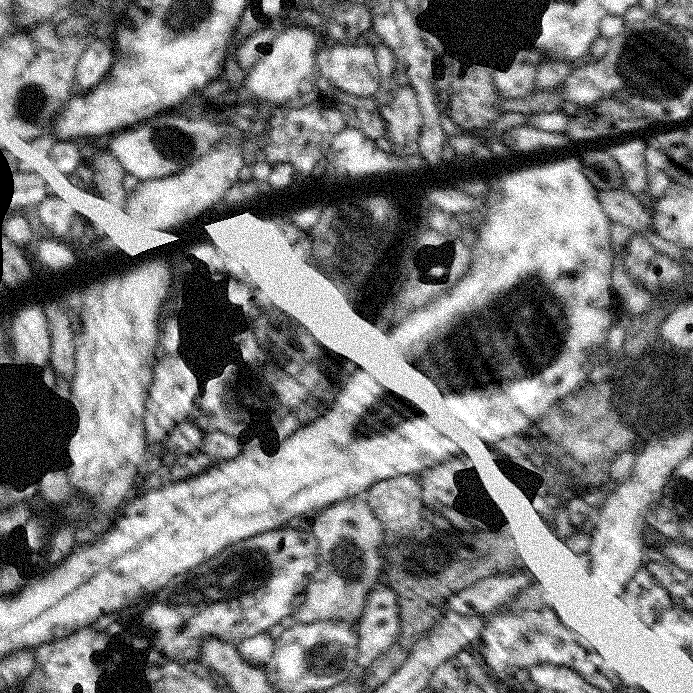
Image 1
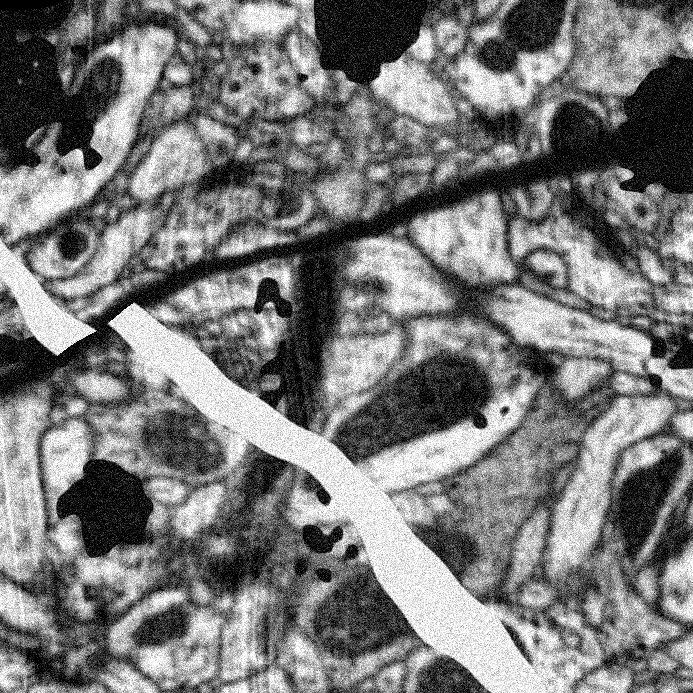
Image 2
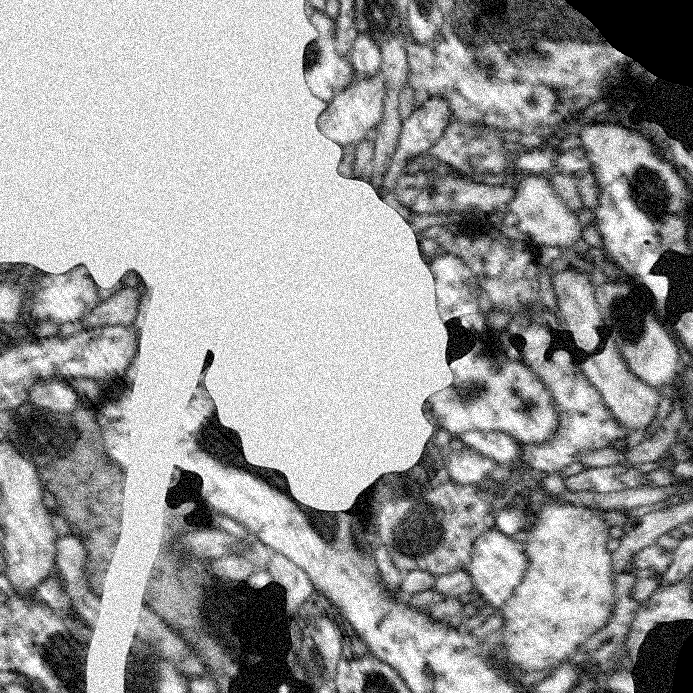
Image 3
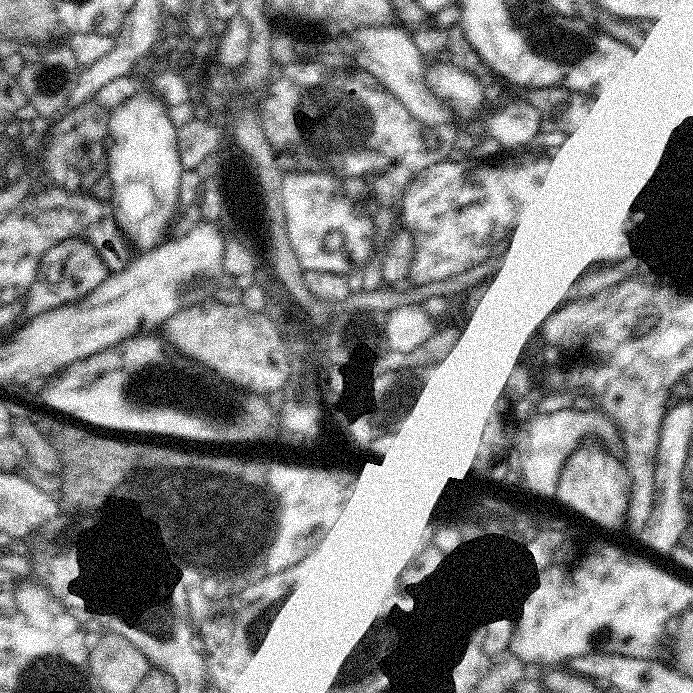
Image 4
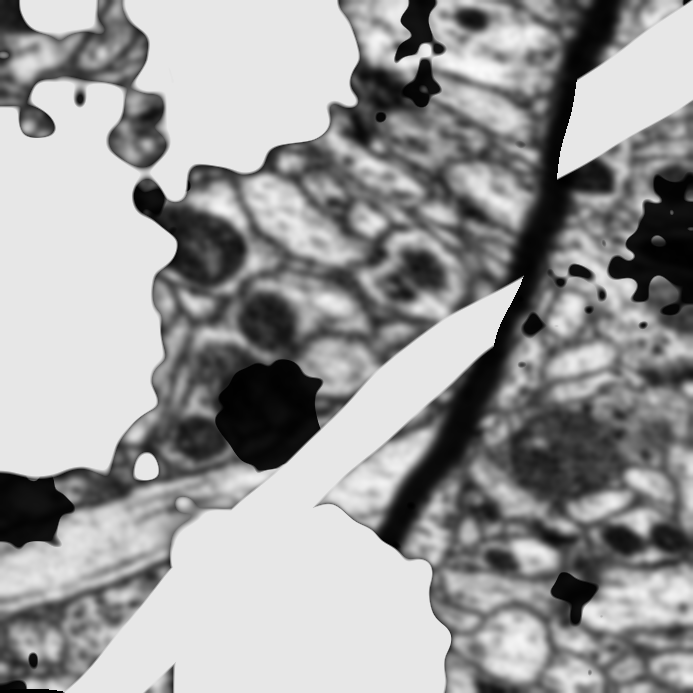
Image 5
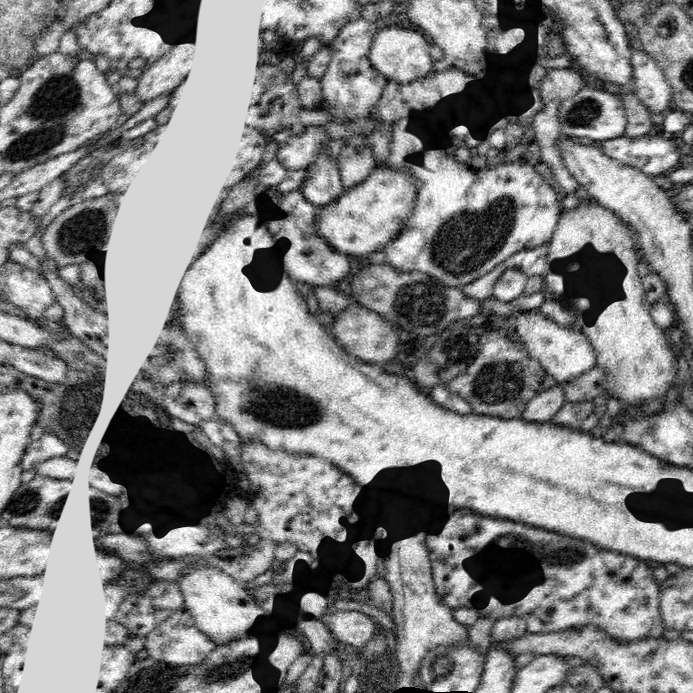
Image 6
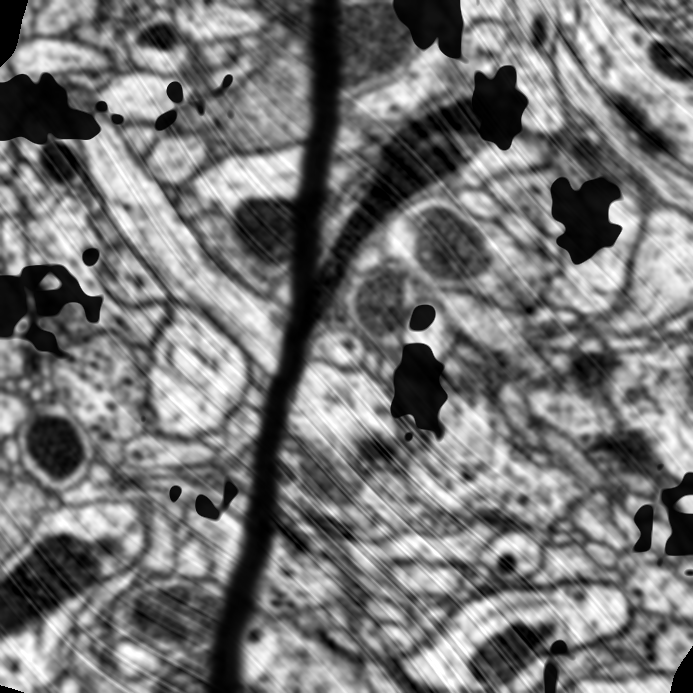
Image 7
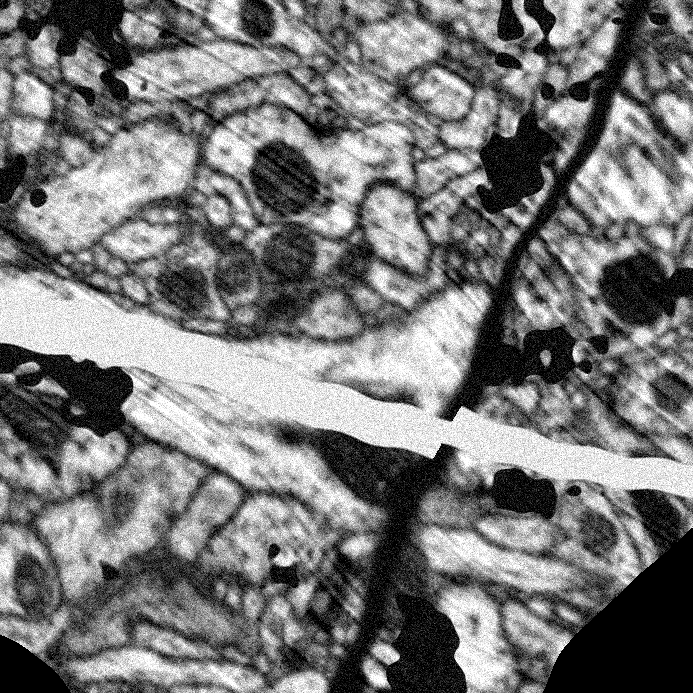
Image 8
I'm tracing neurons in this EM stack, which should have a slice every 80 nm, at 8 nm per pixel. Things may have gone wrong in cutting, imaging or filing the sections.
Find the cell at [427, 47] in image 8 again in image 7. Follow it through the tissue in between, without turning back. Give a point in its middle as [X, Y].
[430, 578]

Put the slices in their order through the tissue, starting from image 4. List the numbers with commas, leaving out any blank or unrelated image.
4, 7, 2, 3, 1, 8, 6, 5

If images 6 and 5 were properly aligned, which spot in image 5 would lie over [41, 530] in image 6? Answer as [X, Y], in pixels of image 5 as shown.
[645, 569]

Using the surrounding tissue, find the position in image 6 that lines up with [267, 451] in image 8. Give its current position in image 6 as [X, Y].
[368, 453]

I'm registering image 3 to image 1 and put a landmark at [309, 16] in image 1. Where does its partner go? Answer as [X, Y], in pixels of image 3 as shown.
[519, 159]

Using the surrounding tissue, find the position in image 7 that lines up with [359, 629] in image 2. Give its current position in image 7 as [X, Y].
[360, 30]

